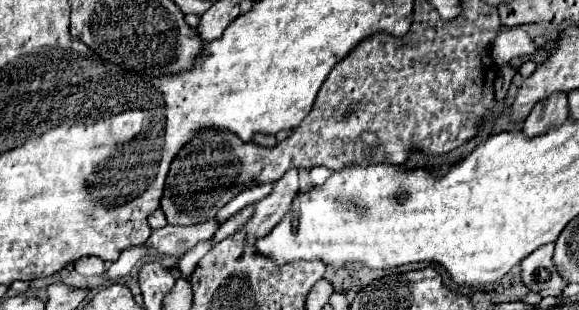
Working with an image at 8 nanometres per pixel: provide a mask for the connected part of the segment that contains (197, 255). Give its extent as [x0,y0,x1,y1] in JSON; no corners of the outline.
[179,241,211,279]

